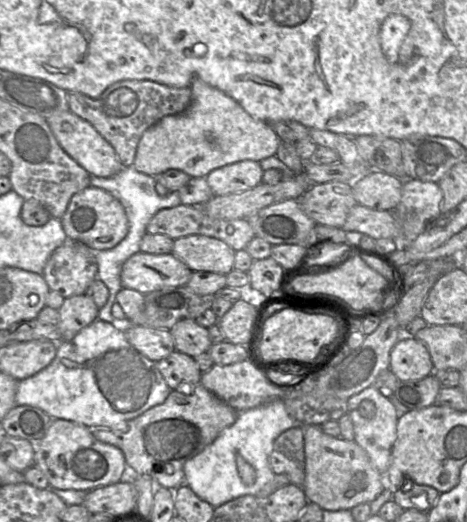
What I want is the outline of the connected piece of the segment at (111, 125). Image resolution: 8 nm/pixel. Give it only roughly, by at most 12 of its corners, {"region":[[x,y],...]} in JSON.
{"region":[[122,80],[98,98],[68,92],[132,167],[142,134],[182,113],[191,87]]}

